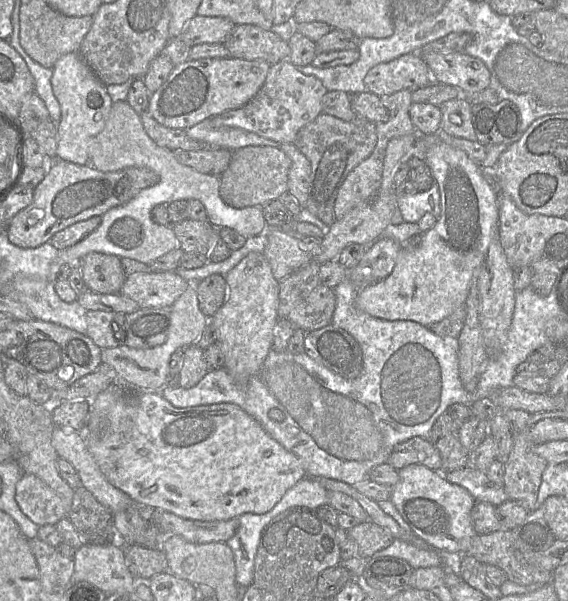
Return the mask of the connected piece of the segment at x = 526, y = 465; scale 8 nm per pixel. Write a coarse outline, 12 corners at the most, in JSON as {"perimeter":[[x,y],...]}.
{"perimeter":[[505,410],[513,447],[504,467],[508,500],[529,512],[547,461],[527,436],[531,416]]}

